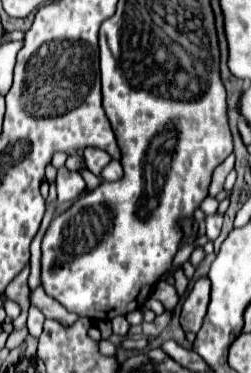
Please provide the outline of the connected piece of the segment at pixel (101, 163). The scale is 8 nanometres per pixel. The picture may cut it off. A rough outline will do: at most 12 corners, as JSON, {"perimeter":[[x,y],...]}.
{"perimeter":[[86,148],[84,160],[90,172],[100,176],[112,160],[102,148]]}

